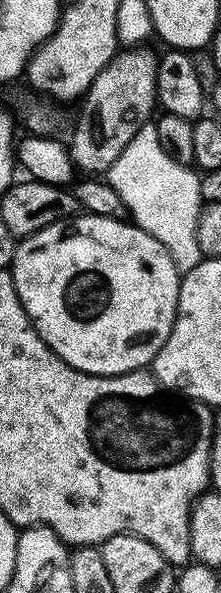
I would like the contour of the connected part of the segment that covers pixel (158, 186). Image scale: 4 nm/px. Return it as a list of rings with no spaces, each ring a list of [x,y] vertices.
[[[123,148],[122,155],[111,164],[107,173],[107,181],[122,198],[128,217],[138,228],[163,244],[178,272],[195,268],[202,260],[197,239],[197,221],[203,205],[201,178],[194,167],[187,164],[185,182],[181,182],[181,167],[184,165],[167,156],[167,152],[149,158],[149,150],[145,150],[145,154],[141,154],[141,150],[129,154],[129,150]]]

